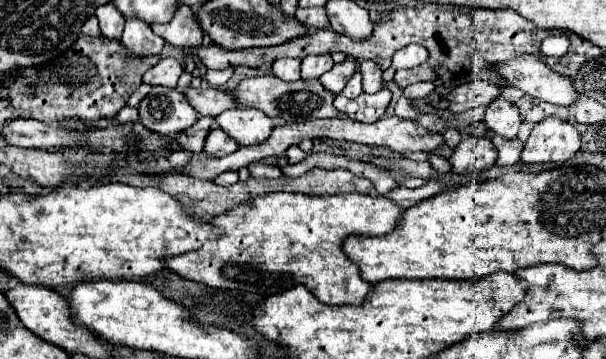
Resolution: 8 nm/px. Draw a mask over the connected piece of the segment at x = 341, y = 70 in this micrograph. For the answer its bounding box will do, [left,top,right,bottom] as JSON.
[320,60,356,94]

